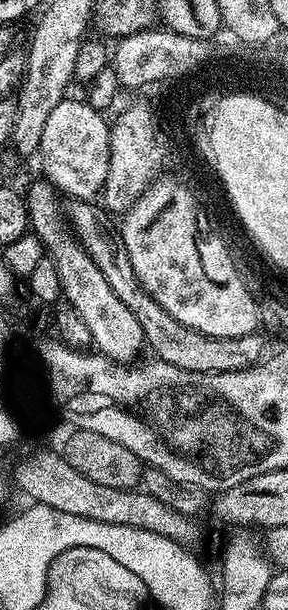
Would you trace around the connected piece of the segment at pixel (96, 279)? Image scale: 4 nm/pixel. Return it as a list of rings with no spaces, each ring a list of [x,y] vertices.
[[[39,180],[26,190],[28,199],[28,225],[31,233],[38,236],[38,240],[44,246],[47,258],[54,260],[54,268],[58,268],[58,280],[63,301],[72,306],[82,316],[86,328],[92,333],[92,346],[108,358],[117,362],[128,362],[137,357],[141,349],[145,349],[146,343],[142,336],[142,328],[136,317],[114,296],[106,276],[98,269],[98,264],[89,256],[88,250],[76,237],[76,231],[72,229],[65,207],[60,206],[61,195],[55,186],[47,180]]]

